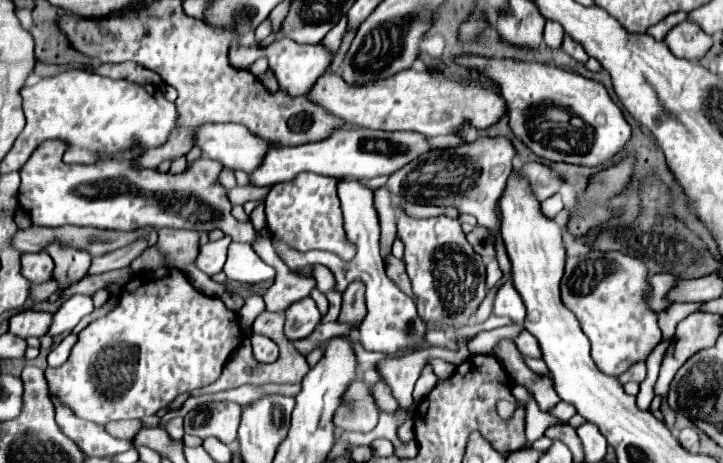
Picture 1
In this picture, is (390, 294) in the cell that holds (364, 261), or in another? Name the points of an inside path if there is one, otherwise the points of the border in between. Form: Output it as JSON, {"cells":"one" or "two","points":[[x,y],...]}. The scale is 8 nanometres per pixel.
{"cells":"one","points":[[381,275]]}

